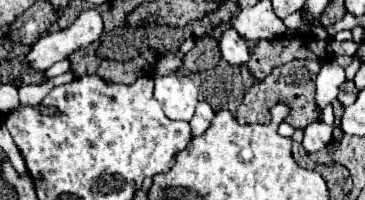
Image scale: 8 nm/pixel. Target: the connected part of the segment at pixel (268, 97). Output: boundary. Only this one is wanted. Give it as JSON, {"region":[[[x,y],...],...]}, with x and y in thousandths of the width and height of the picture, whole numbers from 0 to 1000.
{"region":[[[792,305],[786,325],[770,325],[759,345],[742,355],[742,375],[732,395],[721,395],[715,415],[699,415],[666,485],[655,545],[649,545],[649,605],[655,615],[737,615],[742,605],[742,535],[759,515],[781,515],[792,535],[792,575],[781,595],[781,615],[792,615],[797,635],[825,635],[836,645],[847,615],[874,595],[874,555],[863,535],[863,385],[879,345],[874,305]]]}

